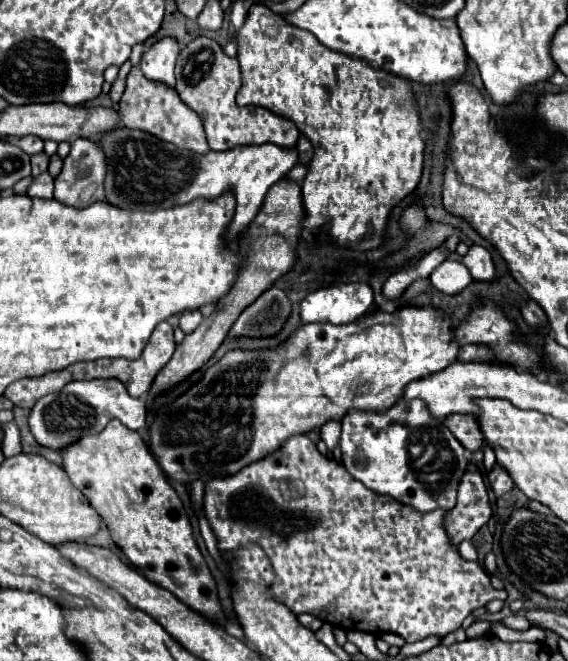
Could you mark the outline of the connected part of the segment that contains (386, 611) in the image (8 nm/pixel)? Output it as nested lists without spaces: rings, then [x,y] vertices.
[[[294,435],[288,441],[284,441],[280,451],[274,451],[272,455],[266,455],[264,459],[240,469],[236,475],[226,475],[226,477],[218,477],[212,479],[210,483],[206,483],[206,493],[204,493],[204,511],[206,511],[206,519],[210,521],[214,535],[220,543],[256,543],[260,545],[266,555],[270,557],[274,571],[276,571],[276,583],[272,585],[272,593],[278,601],[282,601],[292,613],[300,615],[300,613],[310,613],[318,619],[322,619],[324,623],[332,623],[332,625],[340,625],[342,629],[358,629],[358,631],[366,631],[366,633],[396,633],[400,637],[404,637],[408,643],[420,641],[428,635],[448,635],[452,631],[456,631],[462,621],[478,607],[484,607],[488,601],[492,599],[502,599],[506,601],[508,593],[506,591],[498,591],[492,587],[490,583],[490,575],[486,569],[482,569],[480,563],[476,561],[466,561],[458,547],[450,541],[446,527],[444,527],[444,519],[446,513],[444,509],[434,509],[428,513],[420,513],[416,509],[412,509],[410,505],[404,505],[396,499],[392,499],[390,495],[378,495],[374,491],[368,491],[368,487],[364,487],[360,481],[352,479],[352,475],[348,475],[346,467],[342,467],[336,461],[328,461],[318,449],[316,443],[308,437],[308,435]]]

